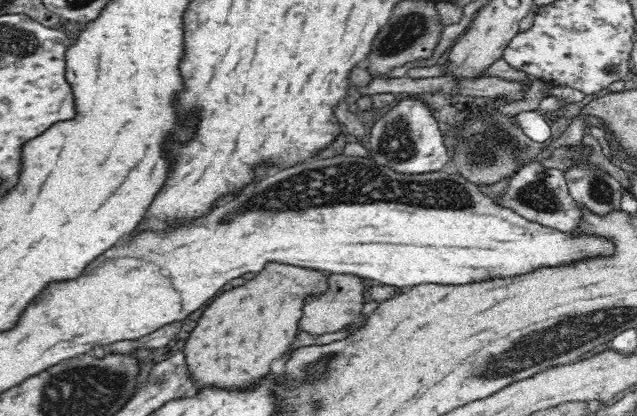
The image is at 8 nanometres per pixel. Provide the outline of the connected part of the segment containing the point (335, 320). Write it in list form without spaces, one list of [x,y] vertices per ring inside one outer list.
[[[327,273],[328,288],[320,296],[306,296],[302,306],[302,319],[299,321],[300,331],[306,331],[310,335],[320,336],[326,333],[336,333],[351,324],[354,330],[362,328],[366,324],[366,315],[362,315],[363,304],[367,300],[368,280],[353,274]]]

